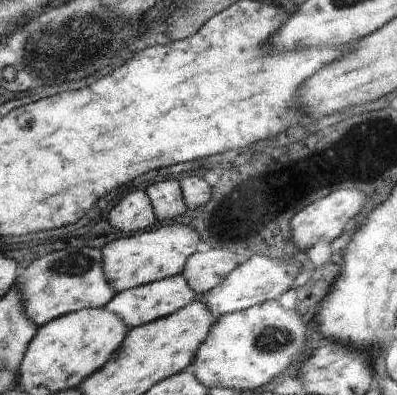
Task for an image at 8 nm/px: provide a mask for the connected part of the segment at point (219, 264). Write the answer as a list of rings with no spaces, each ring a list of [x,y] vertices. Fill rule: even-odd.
[[[222,248],[206,252],[196,251],[187,258],[181,274],[199,297],[222,284],[222,281],[238,266],[235,259],[234,253]]]

